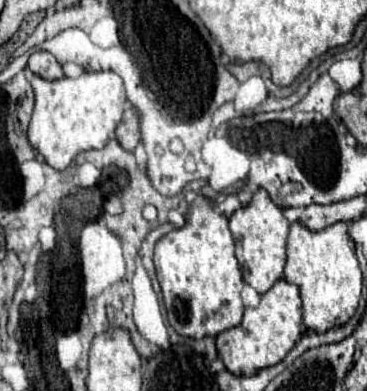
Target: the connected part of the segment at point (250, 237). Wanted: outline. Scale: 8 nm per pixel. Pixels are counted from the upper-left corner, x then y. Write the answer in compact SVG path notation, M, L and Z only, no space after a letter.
M260 189L250 205L242 207L230 217L230 231L236 243L236 259L242 269L242 279L246 285L254 287L260 295L268 293L276 281L284 277L286 265L286 239L288 239L290 223L284 219L282 209L272 203L268 193Z

